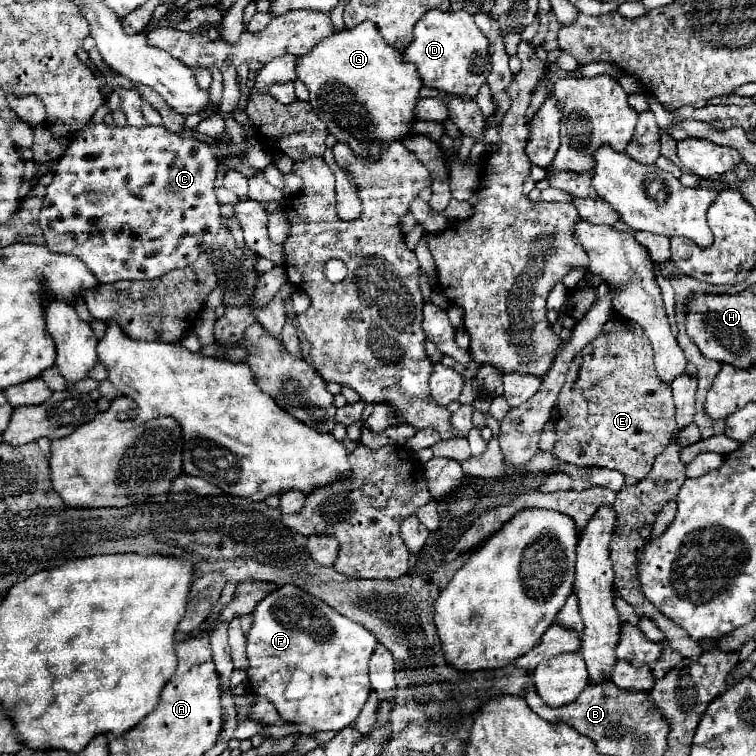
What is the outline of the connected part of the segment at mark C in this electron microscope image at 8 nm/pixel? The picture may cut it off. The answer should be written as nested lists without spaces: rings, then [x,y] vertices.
[[[89,123],[81,131],[81,137],[71,141],[65,155],[55,165],[53,181],[47,187],[47,195],[43,199],[39,225],[43,229],[49,251],[79,257],[89,267],[89,271],[93,271],[95,277],[101,279],[99,283],[115,283],[121,279],[157,279],[159,275],[167,273],[167,271],[183,269],[189,263],[193,263],[203,251],[207,251],[209,243],[217,235],[223,219],[221,219],[219,203],[217,203],[217,197],[213,191],[215,175],[217,175],[217,159],[213,157],[207,143],[201,143],[201,141],[191,139],[191,137],[181,137],[177,133],[167,131],[165,127],[153,127],[153,125],[147,125],[147,127],[109,127],[105,123],[101,123],[101,125]]]

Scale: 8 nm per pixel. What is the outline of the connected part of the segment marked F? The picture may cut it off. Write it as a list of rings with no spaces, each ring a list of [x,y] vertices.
[[[283,585],[267,595],[253,611],[253,627],[247,635],[249,687],[253,693],[267,697],[287,723],[305,723],[317,731],[341,731],[357,719],[367,701],[371,691],[367,663],[377,643],[373,633],[343,617],[321,599],[299,587]]]

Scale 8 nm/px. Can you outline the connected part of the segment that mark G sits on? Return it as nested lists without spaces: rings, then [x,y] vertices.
[[[369,21],[325,37],[311,53],[299,57],[297,77],[307,85],[309,103],[319,119],[325,121],[329,135],[333,135],[339,143],[347,143],[357,157],[365,157],[367,153],[363,153],[363,149],[369,149],[371,143],[403,141],[417,135],[411,131],[411,125],[417,121],[415,105],[419,103],[419,89],[423,87],[423,81],[417,75],[417,67],[405,63],[401,53],[387,45],[377,33],[377,27]]]

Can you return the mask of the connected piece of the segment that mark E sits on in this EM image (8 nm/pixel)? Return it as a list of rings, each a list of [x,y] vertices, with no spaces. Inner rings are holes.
[[[613,313],[605,323],[603,333],[589,343],[571,363],[565,387],[557,399],[559,419],[555,421],[555,455],[561,461],[581,467],[609,467],[621,471],[625,477],[643,479],[649,475],[655,457],[669,445],[675,431],[675,407],[671,387],[661,383],[653,365],[651,343],[637,327],[637,323]]]

